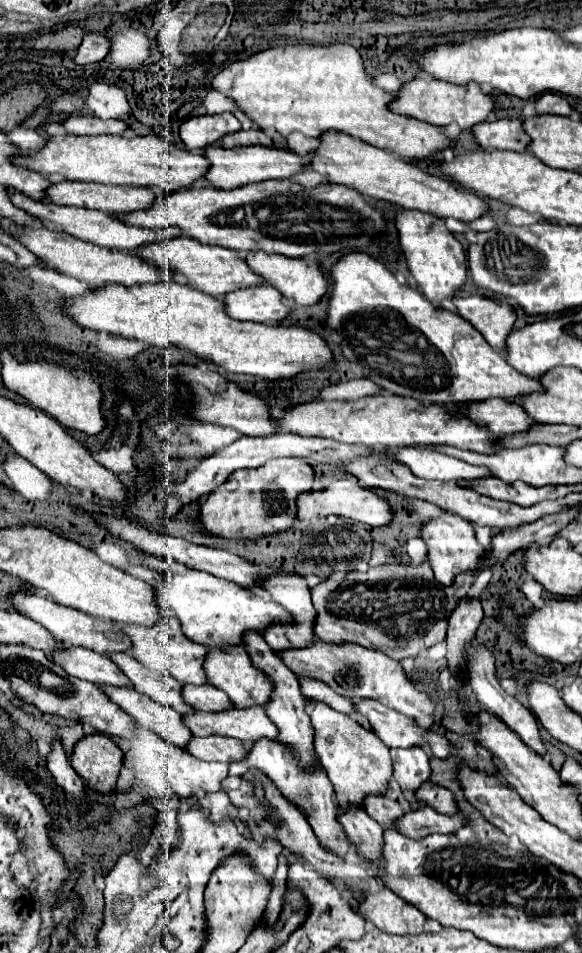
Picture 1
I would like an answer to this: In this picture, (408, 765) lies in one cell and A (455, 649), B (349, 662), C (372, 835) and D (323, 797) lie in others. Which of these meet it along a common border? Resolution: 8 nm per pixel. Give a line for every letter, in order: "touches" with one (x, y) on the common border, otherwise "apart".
A: apart
B: apart
C: apart
D: apart

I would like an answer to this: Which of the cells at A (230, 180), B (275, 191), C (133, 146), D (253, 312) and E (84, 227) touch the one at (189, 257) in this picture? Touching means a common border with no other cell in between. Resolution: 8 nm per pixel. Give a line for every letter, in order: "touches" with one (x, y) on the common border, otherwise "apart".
A: apart
B: touches (212, 244)
C: apart
D: touches (241, 287)
E: touches (155, 242)

